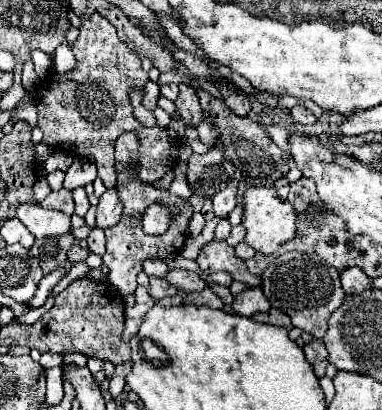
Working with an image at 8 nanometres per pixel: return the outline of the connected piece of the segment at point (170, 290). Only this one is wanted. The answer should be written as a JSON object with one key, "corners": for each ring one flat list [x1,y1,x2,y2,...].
{"corners":[[149,277,149,281,151,281,149,293,151,293,151,297,157,299,157,301,163,299,163,297,173,297,173,295,177,293,177,287,171,285,171,283,167,283,167,281,161,279,161,277]]}

